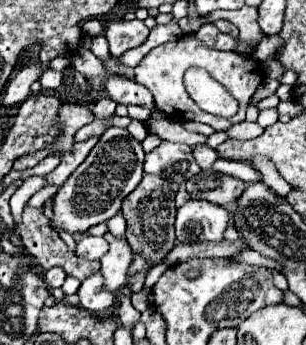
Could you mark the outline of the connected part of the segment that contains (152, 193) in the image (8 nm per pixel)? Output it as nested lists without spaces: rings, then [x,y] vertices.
[[[145,175],[141,185],[137,185],[137,189],[133,193],[129,193],[129,197],[125,197],[125,201],[123,201],[121,213],[127,221],[127,241],[133,249],[133,253],[139,253],[141,257],[145,257],[145,261],[149,261],[149,265],[163,263],[163,259],[169,255],[169,251],[177,243],[175,229],[173,229],[175,215],[177,215],[177,207],[175,207],[177,191],[179,191],[177,183],[169,183],[163,177]]]

